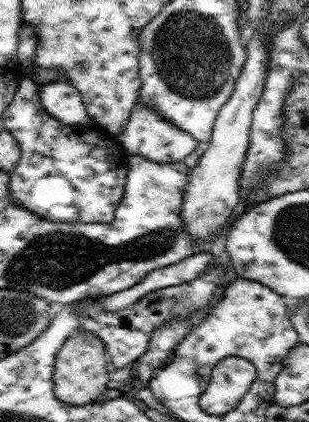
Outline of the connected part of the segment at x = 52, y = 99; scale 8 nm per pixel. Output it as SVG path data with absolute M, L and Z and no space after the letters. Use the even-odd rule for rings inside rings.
M59 78L52 82L39 84L39 100L44 110L58 119L63 125L89 125L93 122L80 92L67 79Z

